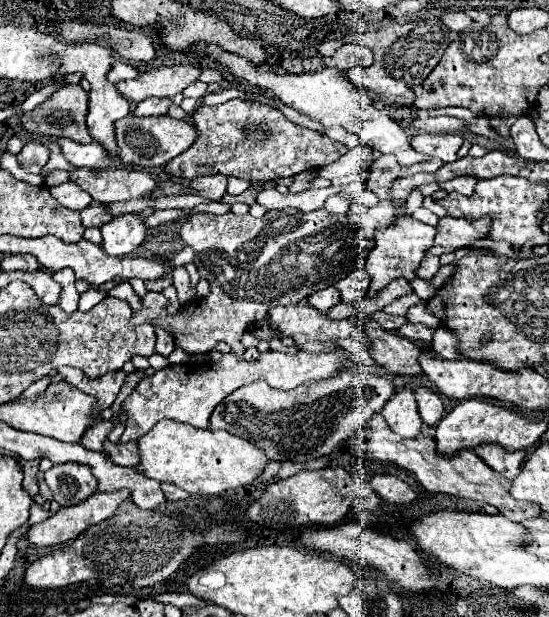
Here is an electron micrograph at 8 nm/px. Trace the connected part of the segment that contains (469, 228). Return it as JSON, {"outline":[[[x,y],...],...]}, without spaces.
{"outline":[[[443,217],[437,223],[435,243],[427,253],[437,257],[443,253],[453,253],[461,247],[469,247],[475,239],[483,239],[487,231],[489,231],[489,217],[483,217],[475,223],[469,223],[467,219]]]}

